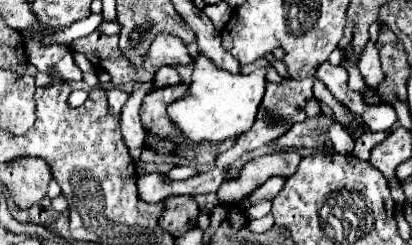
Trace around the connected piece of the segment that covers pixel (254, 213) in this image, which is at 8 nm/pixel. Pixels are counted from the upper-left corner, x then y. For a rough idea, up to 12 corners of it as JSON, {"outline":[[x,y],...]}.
{"outline":[[260,200],[246,210],[248,220],[270,212],[272,200]]}

